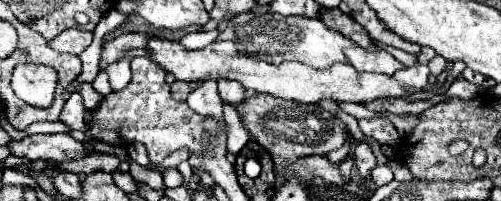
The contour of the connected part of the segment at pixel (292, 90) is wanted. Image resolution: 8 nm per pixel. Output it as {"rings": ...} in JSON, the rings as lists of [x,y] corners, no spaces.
{"rings":[[[149,39],[147,43],[147,53],[149,59],[171,73],[177,81],[219,81],[219,79],[233,79],[239,81],[249,93],[265,93],[271,97],[281,97],[281,99],[291,99],[297,103],[317,103],[323,99],[333,99],[333,101],[353,101],[353,103],[363,103],[371,99],[383,99],[383,97],[407,97],[409,93],[403,91],[403,87],[413,87],[415,91],[421,91],[427,85],[429,77],[429,67],[427,65],[417,65],[403,69],[395,73],[393,77],[389,75],[377,75],[377,73],[361,73],[353,69],[351,65],[337,63],[327,69],[313,69],[305,67],[299,63],[285,61],[281,65],[273,65],[267,61],[253,59],[245,53],[239,53],[233,41],[213,41],[211,45],[203,49],[185,49],[179,41],[171,39]]]}

